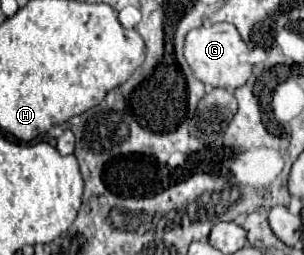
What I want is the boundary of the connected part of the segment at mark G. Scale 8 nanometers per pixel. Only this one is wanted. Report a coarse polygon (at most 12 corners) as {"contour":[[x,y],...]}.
{"contour":[[204,24],[184,56],[208,86],[244,86],[250,50],[234,24]]}

